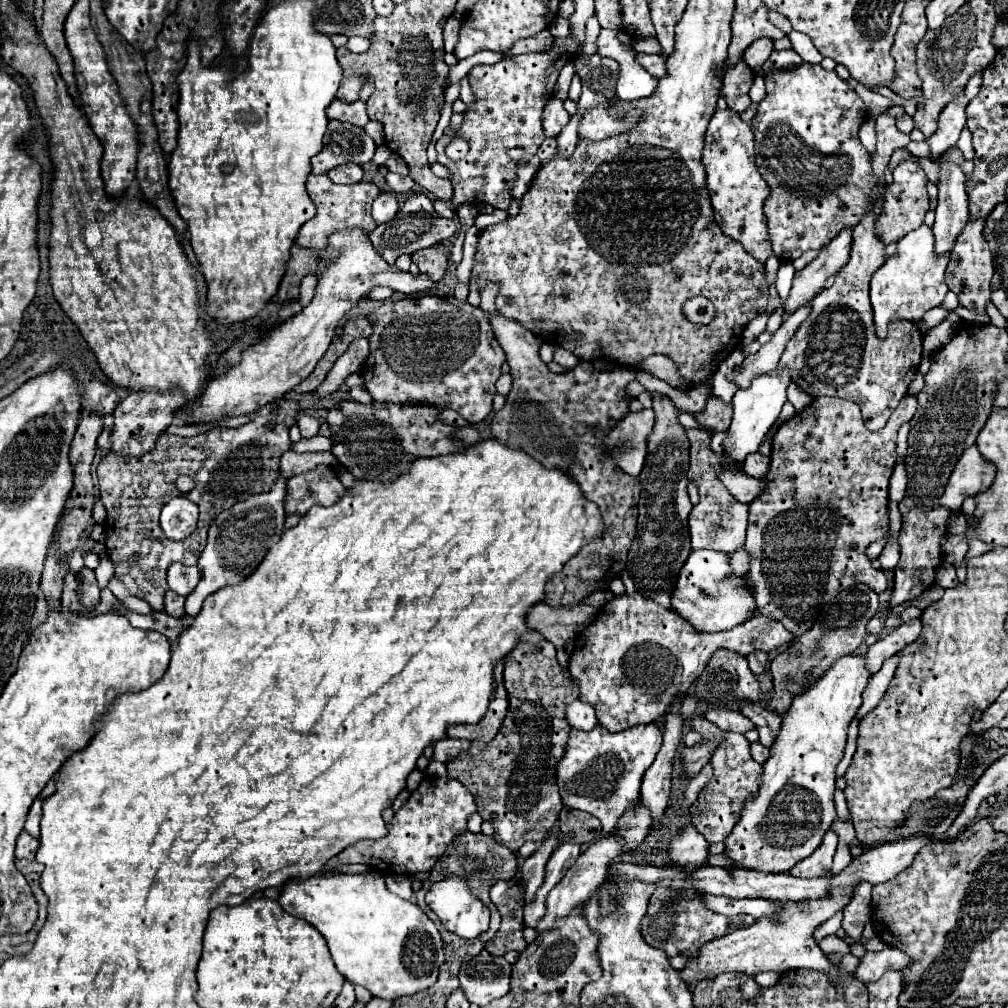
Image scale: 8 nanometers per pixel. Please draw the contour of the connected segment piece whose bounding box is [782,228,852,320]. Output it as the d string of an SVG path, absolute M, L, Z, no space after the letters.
M852 228L842 230L826 248L822 248L820 256L810 262L804 270L798 270L794 274L792 290L788 300L784 302L782 320L786 320L788 314L794 314L802 304L810 304L818 292L822 292L824 282L828 276L834 276L850 256L850 244L852 244Z

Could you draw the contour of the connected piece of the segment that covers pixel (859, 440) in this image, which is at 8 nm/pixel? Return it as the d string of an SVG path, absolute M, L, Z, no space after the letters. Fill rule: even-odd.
M822 396L822 398L816 398L808 408L804 408L802 412L798 412L792 420L784 422L778 432L774 434L772 438L772 454L770 454L770 470L766 472L764 476L764 486L766 486L766 494L760 496L758 500L754 500L750 504L750 516L748 516L748 532L746 532L746 550L750 552L752 556L752 562L750 562L750 578L756 586L756 604L758 604L758 612L762 616L770 616L774 620L778 620L788 632L792 632L794 640L798 640L798 636L802 636L802 632L810 630L812 624L814 624L814 614L816 610L826 602L826 600L832 600L834 596L838 596L838 592L854 586L854 584L868 584L874 592L882 594L886 590L886 576L882 574L882 570L874 570L870 560L866 558L866 548L876 542L876 540L882 540L882 538L888 538L888 530L890 530L890 520L888 520L888 480L894 472L894 464L896 464L896 434L898 434L898 428L912 420L914 412L916 412L916 398L914 396L904 396L902 402L896 406L896 410L892 412L888 424L878 430L878 432L870 432L864 422L862 422L862 416L860 416L860 408L856 402L850 402L850 400L842 400L842 398L828 398L828 396Z

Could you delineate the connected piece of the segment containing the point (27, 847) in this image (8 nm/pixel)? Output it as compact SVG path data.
M24 830L24 832L18 836L18 842L16 842L16 858L34 860L38 846L40 846L40 842L38 842L36 838L32 838L32 836Z

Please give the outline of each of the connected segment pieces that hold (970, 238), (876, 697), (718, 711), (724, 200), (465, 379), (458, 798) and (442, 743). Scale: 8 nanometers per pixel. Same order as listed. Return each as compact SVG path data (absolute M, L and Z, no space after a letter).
M968 220L966 230L962 232L962 236L958 238L956 246L950 252L950 262L946 268L946 284L948 288L958 296L960 304L968 310L974 310L978 314L986 312L986 306L990 302L990 280L994 274L992 268L992 254L990 248L984 240L984 222L986 220Z
M898 654L892 656L892 658L888 658L888 660L884 662L884 666L880 668L880 672L876 672L876 674L870 678L870 684L866 686L866 692L862 694L864 702L862 702L862 706L860 706L858 714L856 714L858 718L864 718L866 714L870 714L870 712L876 708L876 704L882 700L882 696L884 696L890 680L892 680L892 676L894 676L894 672L896 672L896 668L898 668L898 660L900 660Z
M712 708L704 712L704 718L714 722L718 728L722 730L730 730L730 732L740 732L746 734L748 730L756 728L746 716L742 716L738 710L728 710L728 708Z
M716 110L706 130L702 164L706 170L706 186L710 192L716 224L726 236L738 240L750 256L766 264L768 256L772 256L772 244L764 216L764 202L770 196L770 188L754 162L754 136L750 124L740 120L740 116L732 110Z
M414 294L414 296L396 298L396 300L386 300L368 318L370 320L376 318L376 322L374 322L374 332L370 336L370 356L364 362L364 366L362 366L362 374L364 374L364 380L366 380L364 386L374 396L376 402L398 402L398 404L402 404L402 402L428 402L428 404L434 404L438 408L452 408L452 410L456 410L462 418L466 418L472 424L482 422L490 414L490 410L492 410L492 398L496 394L494 384L500 378L500 368L506 362L506 354L502 352L502 346L498 344L498 340L494 340L494 330L490 328L488 314L484 310L480 310L480 340L478 340L478 308L470 306L468 302L460 302L456 298L442 298L442 296L430 296L430 294Z
M424 778L420 786L410 794L408 802L394 814L394 820L388 826L388 834L382 840L362 840L338 856L334 856L328 866L336 868L342 864L370 864L378 862L382 868L394 870L398 874L416 874L428 872L436 860L444 854L446 846L454 840L456 832L466 828L468 816L476 812L474 796L462 788L458 780L452 778Z
M444 738L444 740L438 740L434 744L434 754L432 754L432 760L438 760L438 762L450 762L454 756L458 756L462 750L466 750L470 746L468 740L452 740L452 738Z

